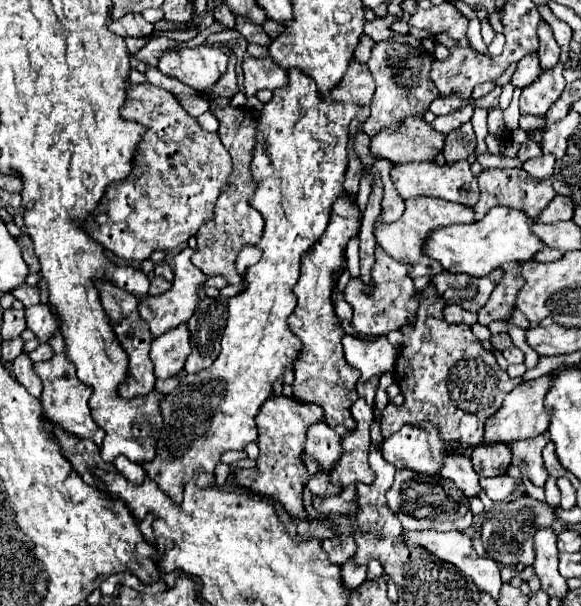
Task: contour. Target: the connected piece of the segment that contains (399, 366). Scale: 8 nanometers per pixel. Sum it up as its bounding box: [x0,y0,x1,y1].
[382,284,522,448]

